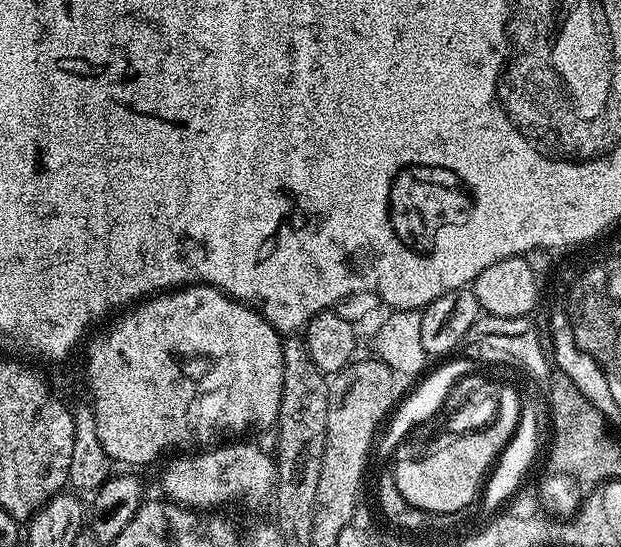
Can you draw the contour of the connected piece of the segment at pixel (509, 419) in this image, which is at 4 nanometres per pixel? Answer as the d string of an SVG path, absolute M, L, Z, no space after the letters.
M510 382L504 383L502 391L501 413L498 424L490 428L490 432L478 432L478 436L465 436L456 442L445 442L435 452L422 456L419 460L402 460L395 464L392 475L396 482L396 490L425 512L451 514L466 508L479 499L484 481L494 466L494 461L504 450L504 446L512 438L518 425L521 413L520 392Z

